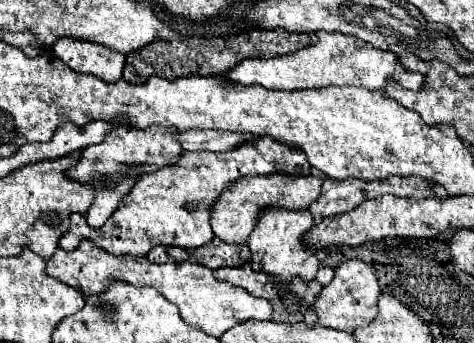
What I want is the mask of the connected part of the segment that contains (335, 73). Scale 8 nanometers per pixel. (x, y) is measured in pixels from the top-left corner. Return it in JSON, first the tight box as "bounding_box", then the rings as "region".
{"bounding_box":[227,31,425,91],"region":[[[327,31],[315,33],[315,43],[299,49],[297,53],[273,59],[245,59],[239,65],[241,67],[233,69],[227,75],[233,83],[243,85],[259,83],[265,89],[281,89],[281,91],[299,91],[327,85],[357,85],[365,89],[383,89],[387,81],[395,81],[409,91],[419,91],[425,83],[425,75],[405,69],[395,53],[379,51],[361,39]]]}

